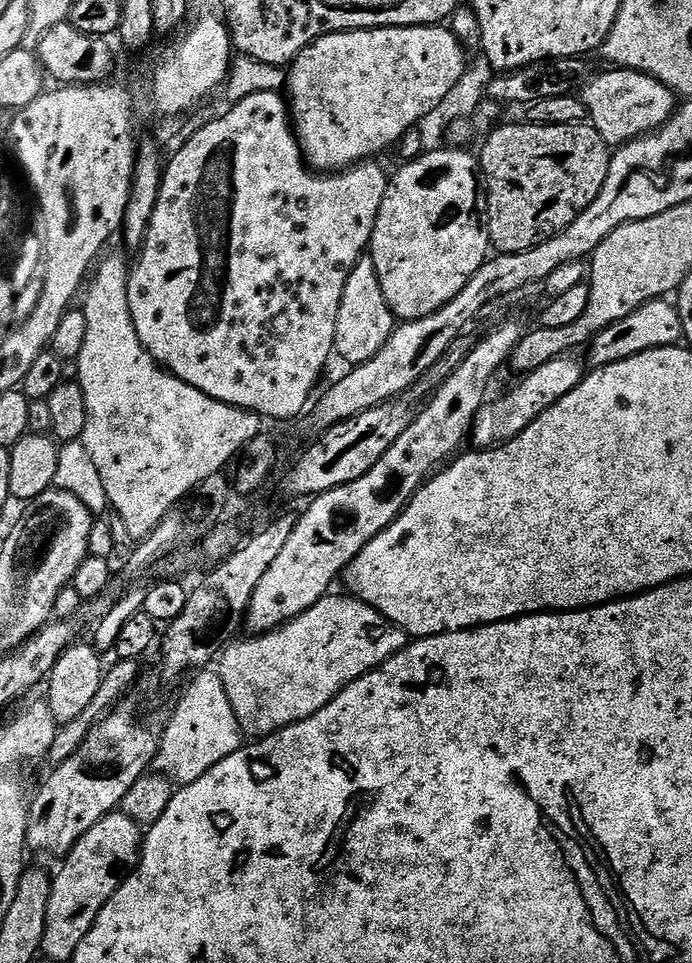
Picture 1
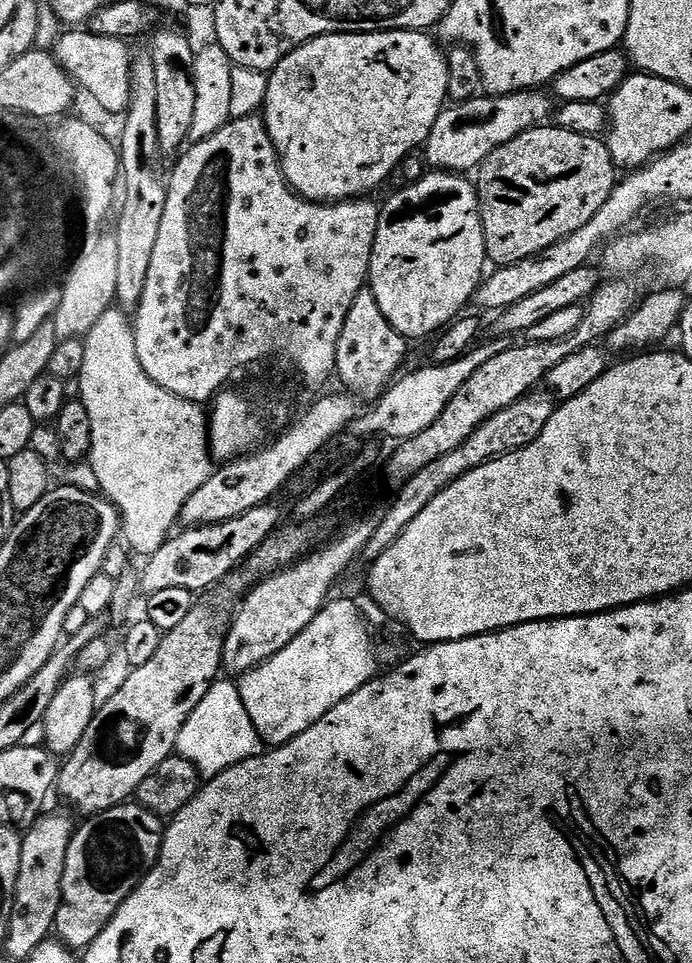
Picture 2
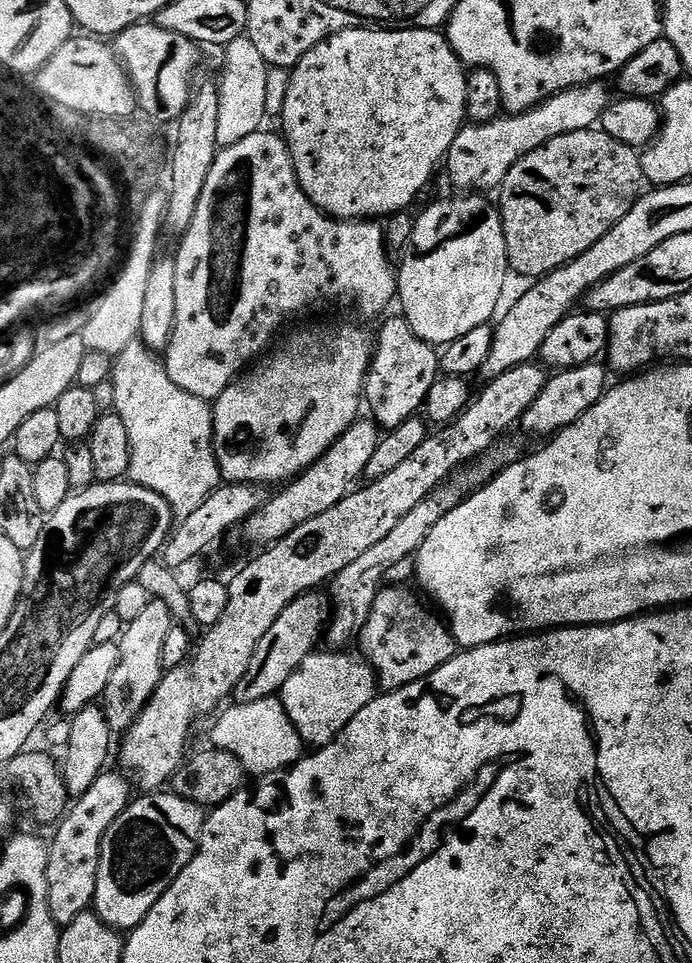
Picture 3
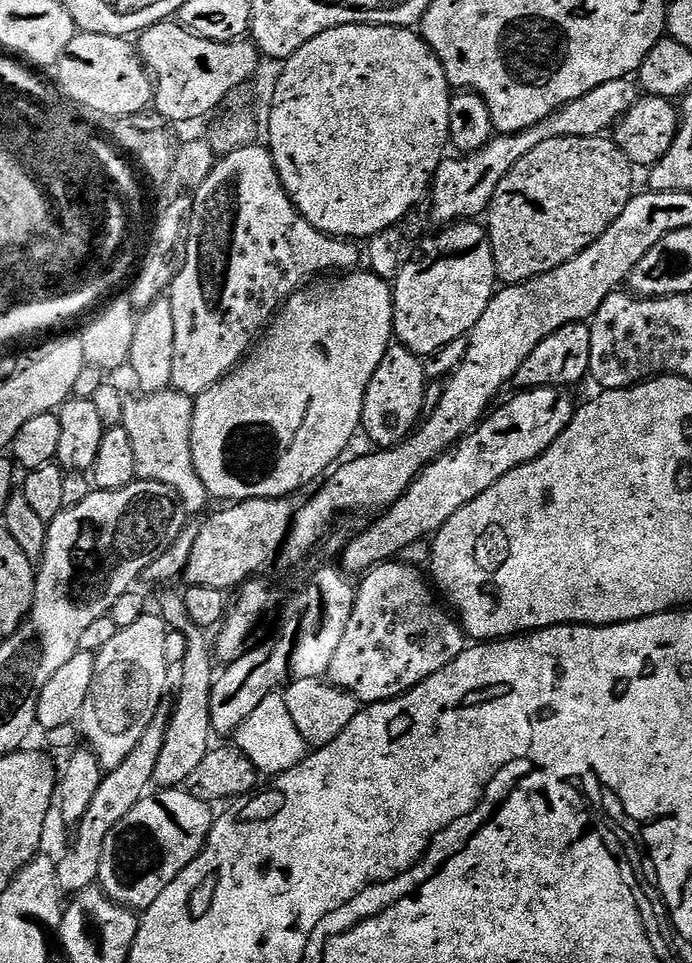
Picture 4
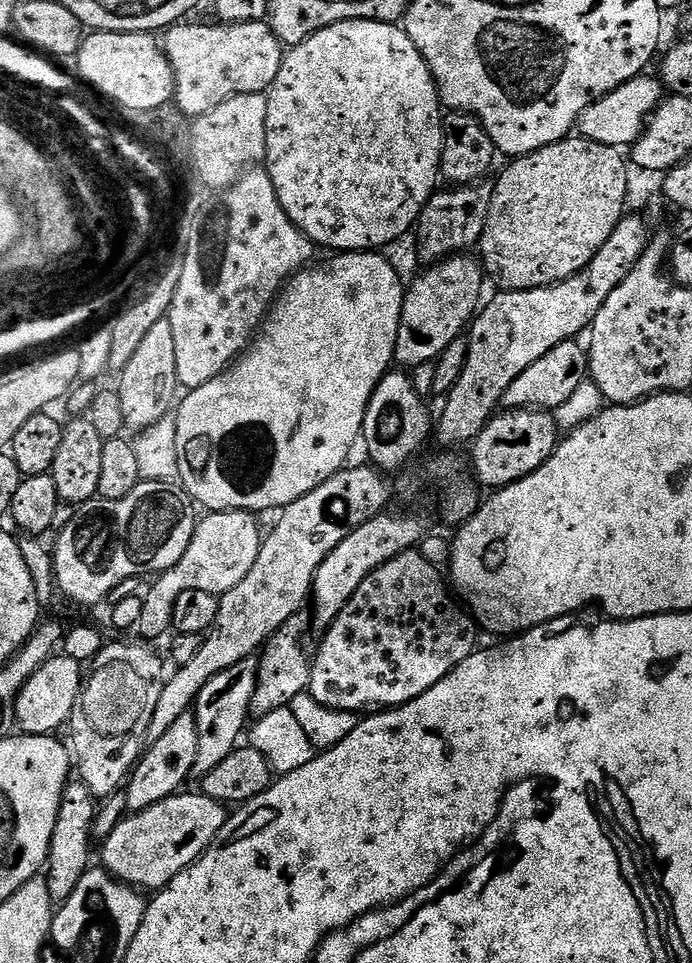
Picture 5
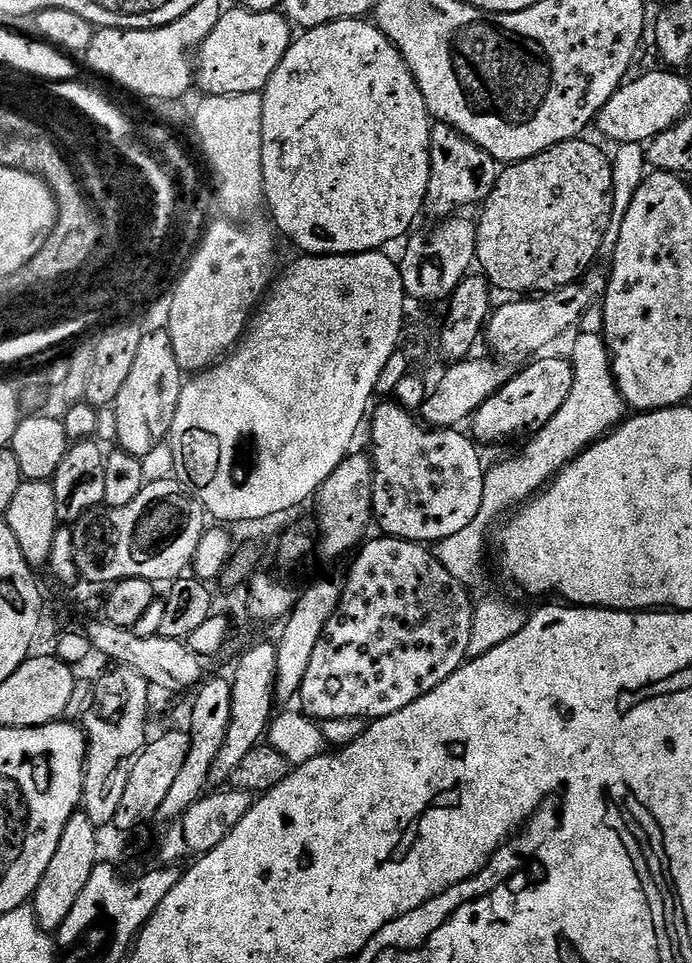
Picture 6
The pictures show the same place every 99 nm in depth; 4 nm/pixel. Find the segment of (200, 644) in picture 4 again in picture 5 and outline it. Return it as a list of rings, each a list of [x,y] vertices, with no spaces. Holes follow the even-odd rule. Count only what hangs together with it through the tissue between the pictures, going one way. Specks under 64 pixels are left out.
[[[186,711],[162,738],[151,743],[152,748],[148,748],[134,766],[124,790],[125,809],[129,813],[141,812],[175,795],[181,789],[182,782],[191,777],[197,746],[196,718],[191,711]]]

